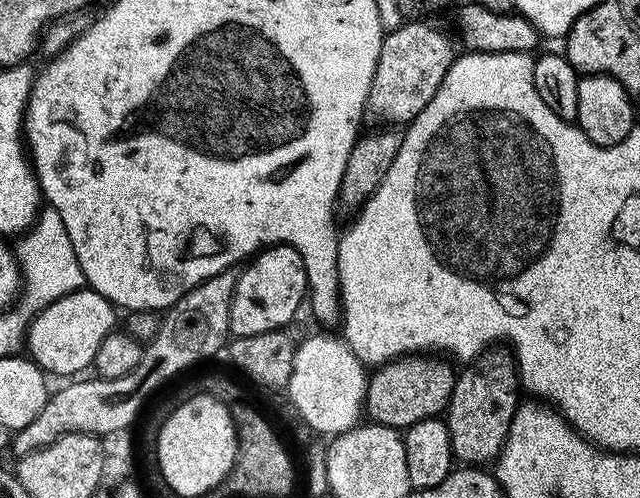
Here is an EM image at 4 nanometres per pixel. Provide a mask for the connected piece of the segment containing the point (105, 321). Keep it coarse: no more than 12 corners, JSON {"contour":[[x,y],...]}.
{"contour":[[87,286],[43,306],[26,333],[45,373],[93,365],[117,309]]}

